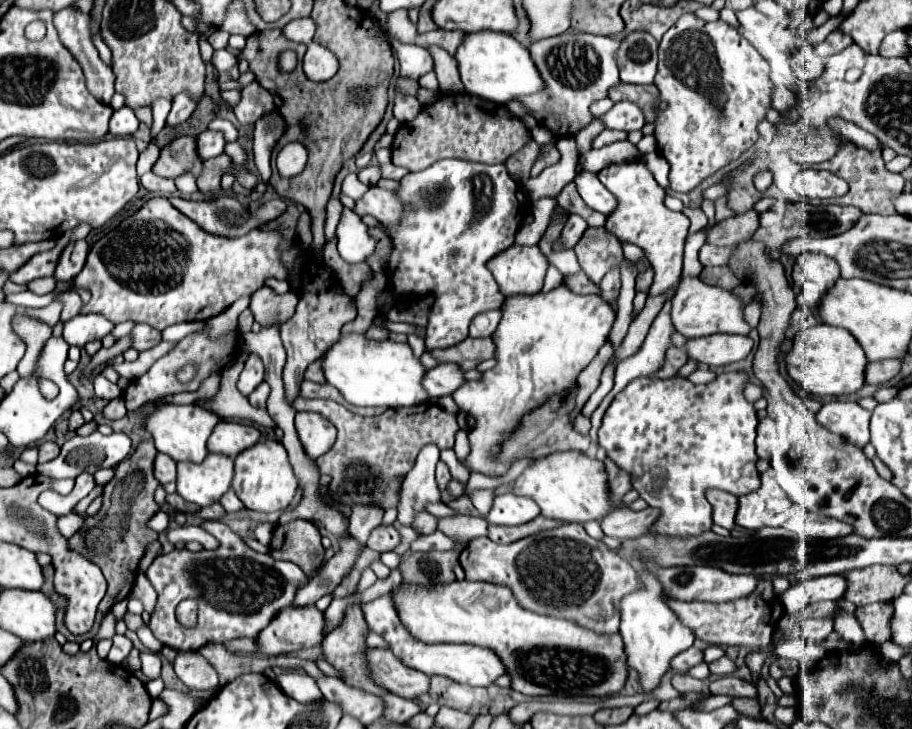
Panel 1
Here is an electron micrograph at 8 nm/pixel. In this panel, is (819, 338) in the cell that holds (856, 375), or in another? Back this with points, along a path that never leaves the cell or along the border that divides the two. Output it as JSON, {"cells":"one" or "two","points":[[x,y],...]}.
{"cells":"one","points":[[832,362]]}

